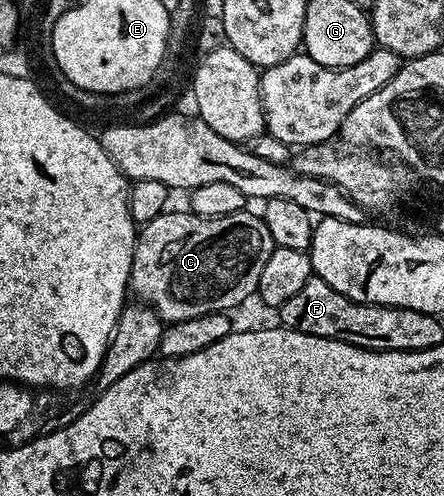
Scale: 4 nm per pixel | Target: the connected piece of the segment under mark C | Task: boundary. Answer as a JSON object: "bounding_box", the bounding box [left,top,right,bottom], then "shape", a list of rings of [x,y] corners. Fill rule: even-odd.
{"bounding_box":[129,209,275,323],"shape":[[[188,209],[171,210],[157,215],[140,228],[137,248],[133,250],[133,268],[129,274],[130,284],[153,283],[152,302],[160,308],[162,320],[178,323],[191,317],[203,317],[203,313],[229,313],[232,307],[239,306],[244,299],[252,300],[257,293],[263,265],[267,265],[267,257],[271,257],[275,246],[264,218],[260,214],[252,215],[249,209],[215,217],[195,215]],[[173,287],[181,291],[181,299],[177,299]]]}

